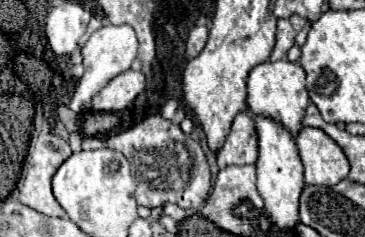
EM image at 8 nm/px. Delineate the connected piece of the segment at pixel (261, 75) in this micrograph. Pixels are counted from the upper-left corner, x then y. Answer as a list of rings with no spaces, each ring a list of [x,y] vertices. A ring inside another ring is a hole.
[[[288,60],[278,62],[264,62],[256,66],[248,76],[248,112],[254,116],[268,116],[274,122],[282,124],[292,138],[298,136],[302,128],[302,118],[306,112],[306,106],[310,102],[308,90],[306,90],[306,74],[300,64],[292,64]]]

